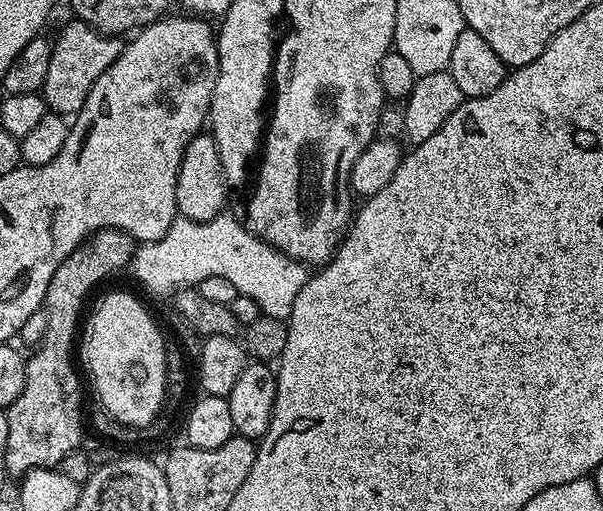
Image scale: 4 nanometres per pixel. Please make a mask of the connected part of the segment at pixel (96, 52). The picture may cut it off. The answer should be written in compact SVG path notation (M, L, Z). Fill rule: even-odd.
M70 19L63 25L63 30L51 41L49 69L45 74L41 96L45 99L48 110L60 117L70 118L85 107L85 99L89 99L89 91L97 79L121 55L124 42L118 36L99 33L81 20Z

